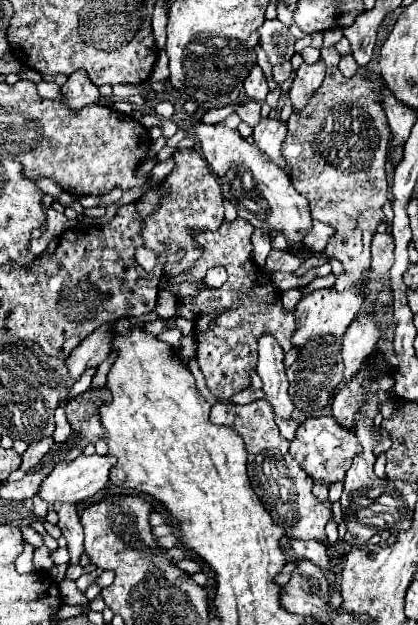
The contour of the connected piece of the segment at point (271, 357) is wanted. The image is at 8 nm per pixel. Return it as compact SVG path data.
M263 333L259 337L259 361L257 361L257 373L263 379L263 391L267 395L267 401L273 405L273 411L277 417L291 417L293 401L289 399L289 381L285 375L283 365L283 349L275 341L271 333Z

